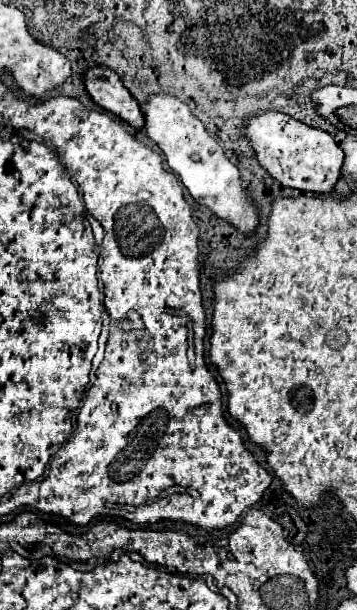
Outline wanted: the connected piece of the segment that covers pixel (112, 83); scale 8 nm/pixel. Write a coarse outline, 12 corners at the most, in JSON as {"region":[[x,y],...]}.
{"region":[[106,67],[84,83],[96,105],[134,129],[144,127],[138,101]]}

